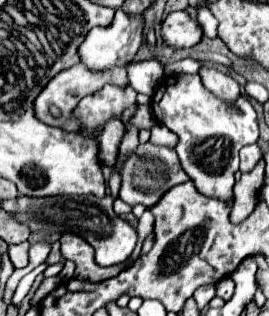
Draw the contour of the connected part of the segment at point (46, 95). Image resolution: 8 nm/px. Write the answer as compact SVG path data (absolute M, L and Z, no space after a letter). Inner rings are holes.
M78 62L78 64L74 64L72 68L62 70L58 76L54 76L54 78L46 84L46 88L40 92L40 96L38 96L36 102L34 102L36 118L42 120L42 122L48 124L48 126L56 126L56 128L62 128L62 130L66 130L66 132L82 132L80 120L74 116L74 108L76 108L76 104L80 102L82 96L92 94L92 92L100 90L102 86L106 86L106 84L128 86L126 66L114 66L114 68L110 68L110 70L100 70L100 72L98 72L98 70L90 70L88 66L84 66L82 62ZM54 104L62 110L62 116L60 116L60 118L54 118L54 116L50 114L50 106L54 106Z

